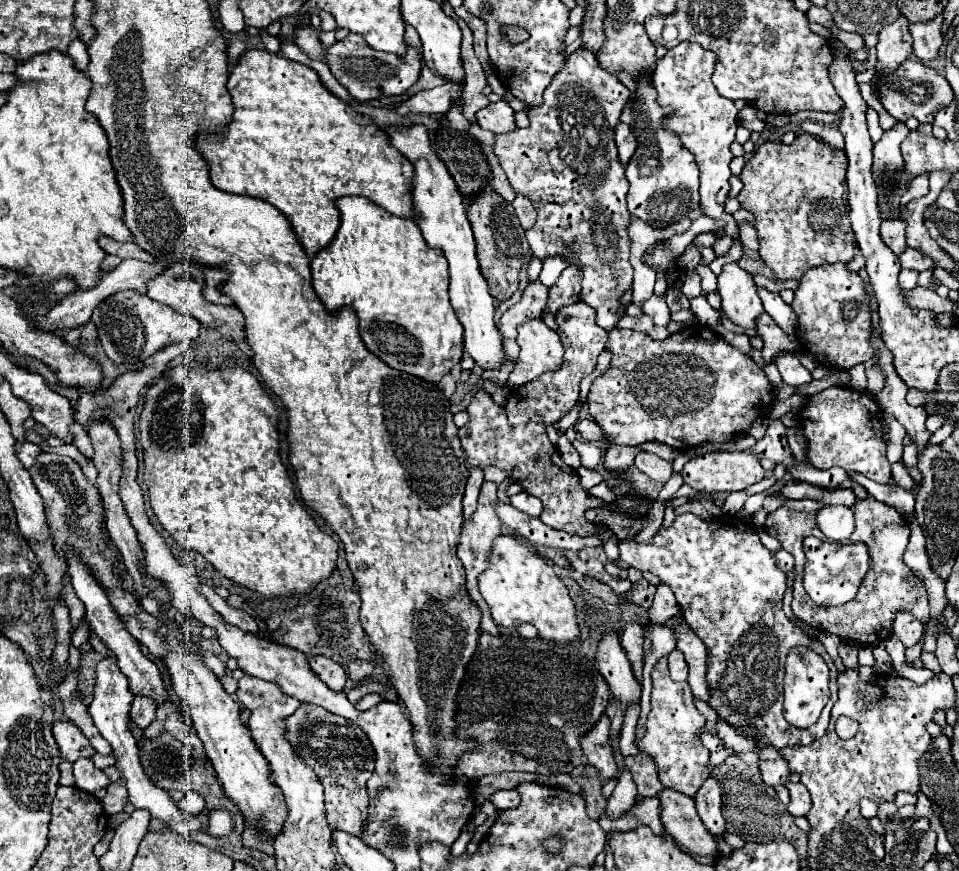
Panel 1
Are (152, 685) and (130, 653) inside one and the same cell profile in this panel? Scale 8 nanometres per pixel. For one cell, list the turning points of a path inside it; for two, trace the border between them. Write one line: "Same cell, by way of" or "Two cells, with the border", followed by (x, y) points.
Same cell, by way of (154, 684)

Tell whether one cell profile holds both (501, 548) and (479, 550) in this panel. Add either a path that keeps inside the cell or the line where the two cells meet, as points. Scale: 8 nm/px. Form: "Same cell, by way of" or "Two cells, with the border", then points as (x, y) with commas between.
Two cells, with the border (499, 628), (494, 623), (490, 608), (480, 593), (478, 577), (488, 568), (488, 557), (490, 556), (492, 543), (496, 540), (496, 537), (505, 532)

